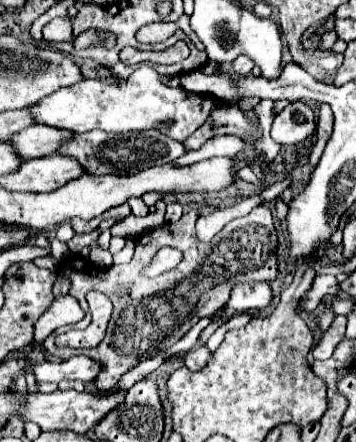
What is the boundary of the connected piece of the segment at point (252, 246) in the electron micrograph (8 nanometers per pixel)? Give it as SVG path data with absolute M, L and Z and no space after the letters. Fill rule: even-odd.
M255 207L249 215L233 219L231 223L227 223L209 243L199 241L197 233L195 233L195 221L199 219L199 211L191 209L185 211L183 217L175 223L175 227L171 227L171 223L163 223L157 229L151 229L143 235L139 235L139 239L135 241L135 255L133 261L127 265L111 265L111 267L95 267L91 265L87 259L83 259L81 255L73 255L67 257L59 263L57 273L65 275L71 281L71 289L69 295L75 295L77 301L85 301L85 293L87 291L101 291L105 293L111 303L113 303L113 313L111 313L111 321L109 327L105 331L103 343L93 347L93 349L59 349L51 337L47 347L53 347L51 351L57 353L57 357L73 357L73 355L87 355L95 361L103 363L105 375L115 377L115 383L119 381L119 377L123 373L127 373L129 369L133 369L139 361L143 359L151 359L155 357L159 351L171 347L173 343L177 343L201 317L213 317L219 309L223 309L229 301L229 291L235 283L239 281L273 281L277 277L277 231L273 227L273 215L269 207ZM161 247L175 247L179 251L183 251L183 263L179 263L173 271L167 271L155 279L143 277L141 269L145 263L151 261L151 257L161 249Z

